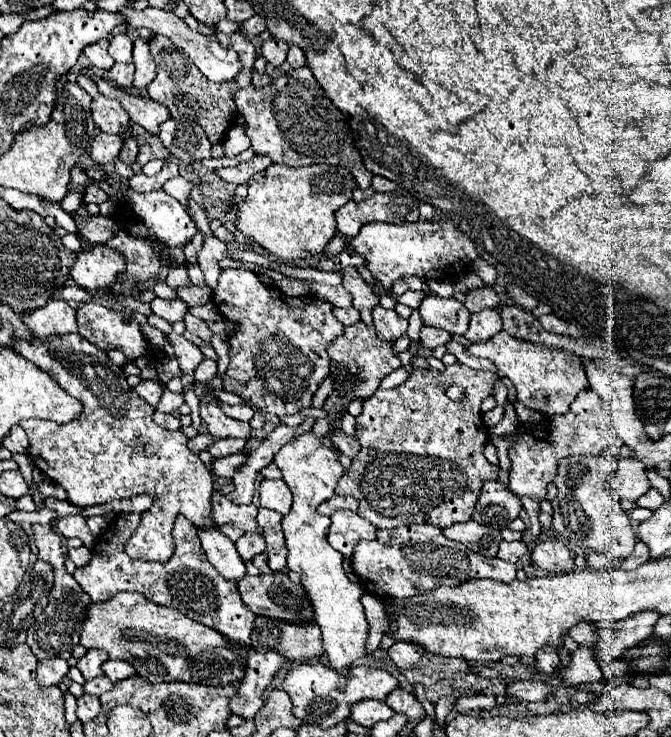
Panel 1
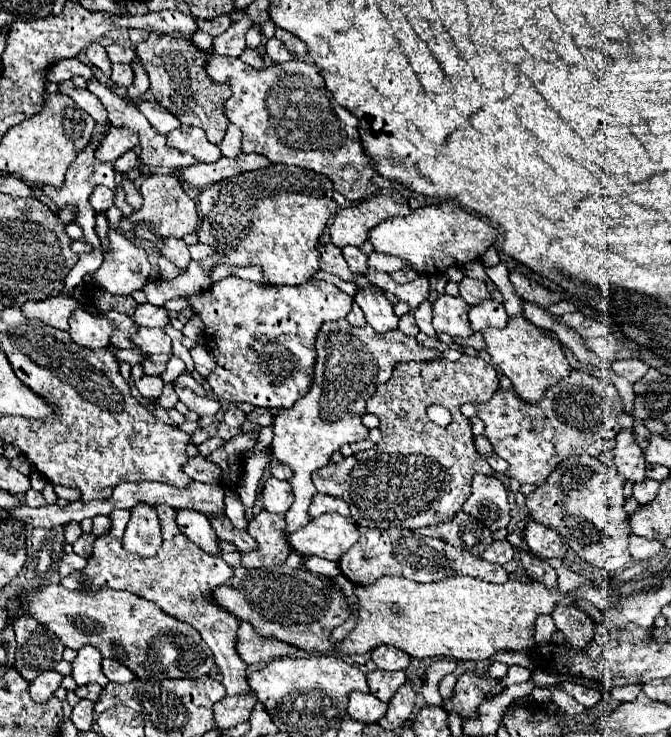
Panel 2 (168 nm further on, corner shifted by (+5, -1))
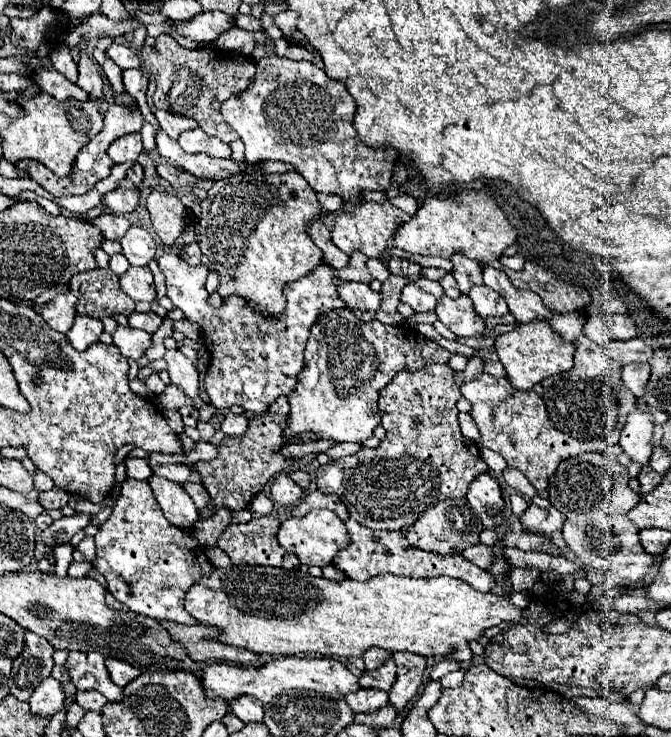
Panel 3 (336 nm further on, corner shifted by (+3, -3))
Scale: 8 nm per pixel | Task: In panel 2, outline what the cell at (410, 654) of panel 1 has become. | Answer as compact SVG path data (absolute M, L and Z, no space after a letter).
M379 646L371 652L371 660L381 670L405 670L409 666L411 656L393 646Z

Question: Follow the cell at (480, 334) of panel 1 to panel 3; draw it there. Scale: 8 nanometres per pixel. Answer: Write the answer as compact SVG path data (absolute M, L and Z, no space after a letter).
M471 286L471 290L467 292L469 298L475 304L475 312L481 318L489 318L489 316L503 316L509 312L507 302L503 300L503 296L499 296L495 290L483 286Z

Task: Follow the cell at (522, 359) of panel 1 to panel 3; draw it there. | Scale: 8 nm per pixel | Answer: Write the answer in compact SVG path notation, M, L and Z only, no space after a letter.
M533 320L529 324L517 326L513 332L497 336L495 348L505 368L507 380L511 382L513 388L519 388L519 390L531 390L535 384L539 384L547 376L571 370L573 354L575 354L575 344L563 340L553 330L553 326L545 320Z

